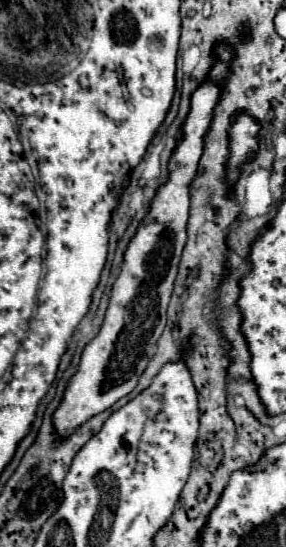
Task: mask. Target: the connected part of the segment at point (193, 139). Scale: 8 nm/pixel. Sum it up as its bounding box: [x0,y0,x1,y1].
[53,46,231,436]

